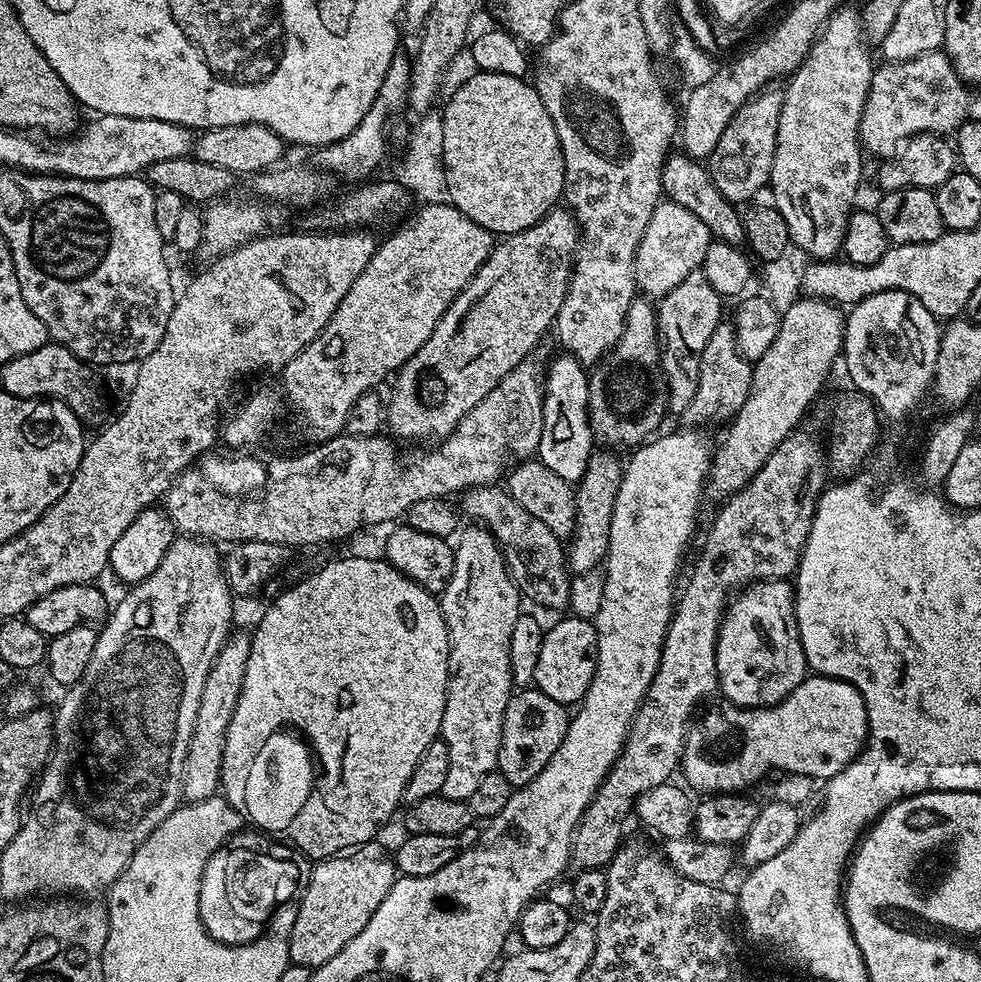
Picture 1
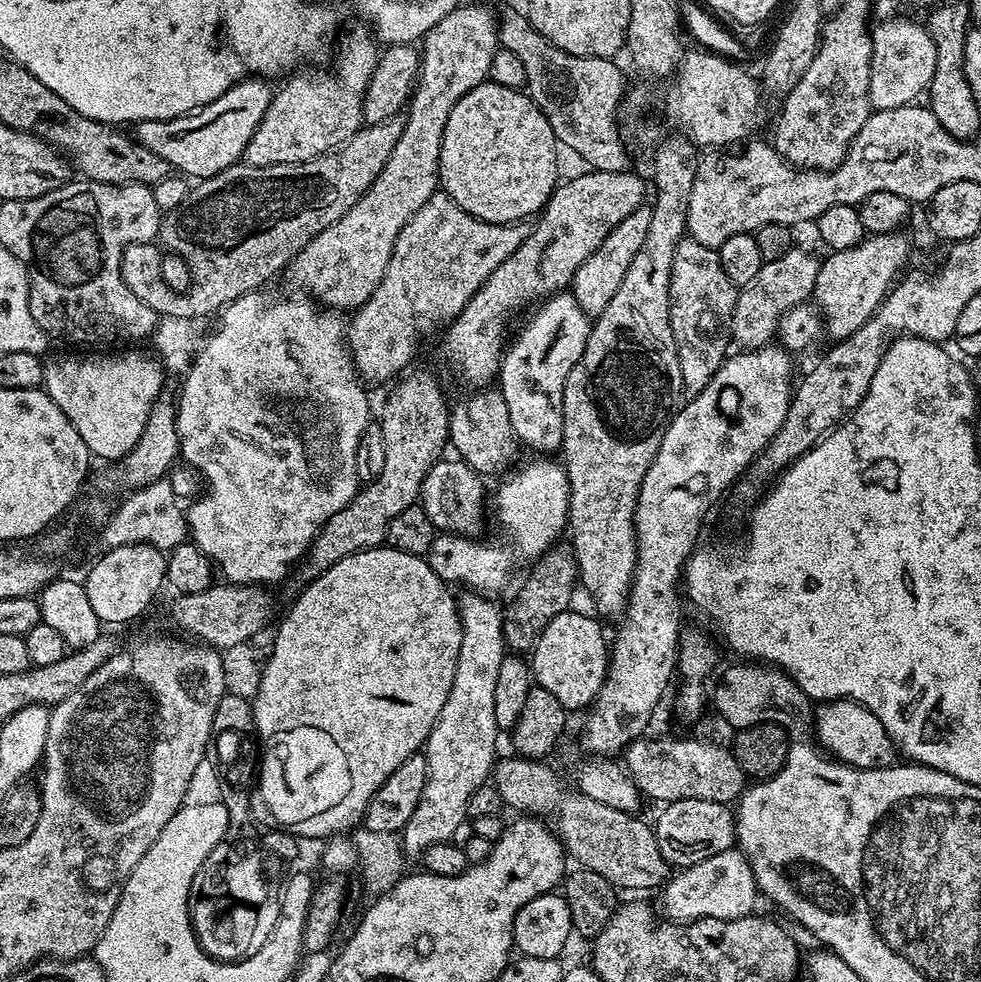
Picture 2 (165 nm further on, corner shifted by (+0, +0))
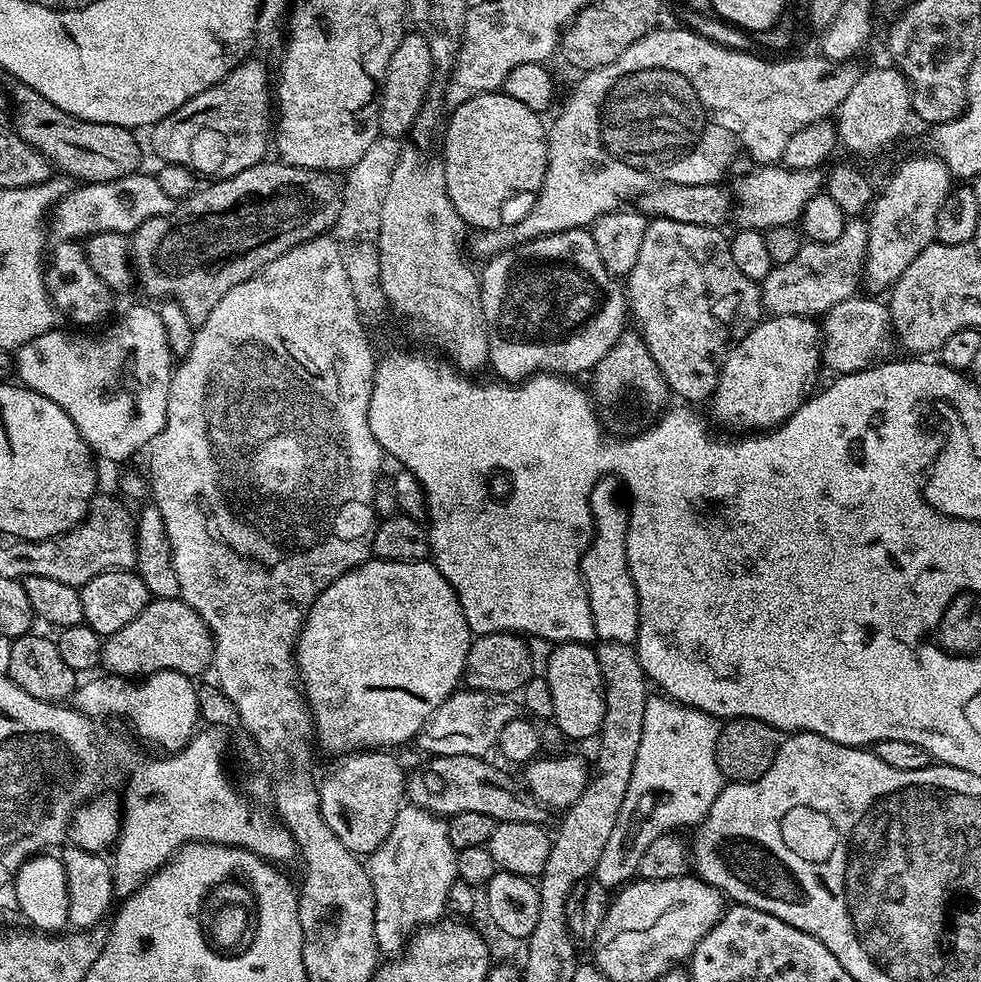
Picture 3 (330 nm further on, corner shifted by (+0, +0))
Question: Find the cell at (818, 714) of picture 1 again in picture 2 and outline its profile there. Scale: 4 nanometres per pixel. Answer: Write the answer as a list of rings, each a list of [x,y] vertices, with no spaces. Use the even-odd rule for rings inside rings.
[[[829,700],[819,705],[814,716],[814,736],[821,748],[827,750],[835,759],[843,764],[853,764],[855,768],[890,768],[898,760],[898,749],[892,736],[874,718],[869,708],[863,708],[853,700]]]

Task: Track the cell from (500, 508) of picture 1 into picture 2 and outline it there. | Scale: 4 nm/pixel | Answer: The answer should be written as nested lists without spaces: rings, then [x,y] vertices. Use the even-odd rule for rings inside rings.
[[[441,458],[437,460],[434,466],[430,466],[430,470],[426,474],[426,478],[422,482],[422,490],[420,491],[419,507],[423,508],[426,518],[430,518],[430,522],[434,527],[444,534],[455,534],[457,536],[467,536],[476,538],[481,535],[480,531],[484,528],[484,484],[479,472],[465,464],[459,458]]]

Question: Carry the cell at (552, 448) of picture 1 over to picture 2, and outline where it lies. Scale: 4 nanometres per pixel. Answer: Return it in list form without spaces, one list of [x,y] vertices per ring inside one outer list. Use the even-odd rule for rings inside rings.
[[[568,290],[549,296],[536,310],[536,317],[513,340],[511,337],[505,347],[498,387],[508,403],[510,426],[517,441],[523,447],[525,444],[533,448],[536,451],[533,453],[552,454],[564,437],[562,390],[570,370],[574,370],[578,358],[582,358],[582,350],[586,350],[592,324]]]

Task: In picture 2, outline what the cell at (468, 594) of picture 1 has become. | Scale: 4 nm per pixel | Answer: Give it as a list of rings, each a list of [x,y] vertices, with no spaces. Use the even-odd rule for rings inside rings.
[[[465,591],[459,597],[460,625],[462,626],[462,646],[458,650],[458,662],[454,670],[454,682],[450,686],[450,694],[446,698],[446,706],[442,706],[442,714],[434,722],[428,740],[423,746],[426,758],[426,784],[414,814],[410,814],[410,822],[406,822],[402,833],[403,851],[414,858],[419,857],[428,847],[435,843],[451,841],[452,835],[460,828],[460,823],[468,816],[470,794],[481,788],[489,779],[490,773],[498,759],[496,753],[496,735],[498,729],[494,722],[494,685],[498,682],[498,666],[502,666],[506,655],[502,622],[504,613],[501,605],[487,595]]]

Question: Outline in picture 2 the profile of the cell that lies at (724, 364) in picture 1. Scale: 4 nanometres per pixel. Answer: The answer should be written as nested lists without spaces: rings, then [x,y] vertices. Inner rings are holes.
[[[794,246],[782,258],[766,260],[762,270],[754,277],[754,282],[743,285],[736,293],[731,339],[736,340],[741,349],[762,348],[773,343],[777,335],[780,319],[794,306],[805,303],[814,290],[821,261],[815,260],[811,251]]]

